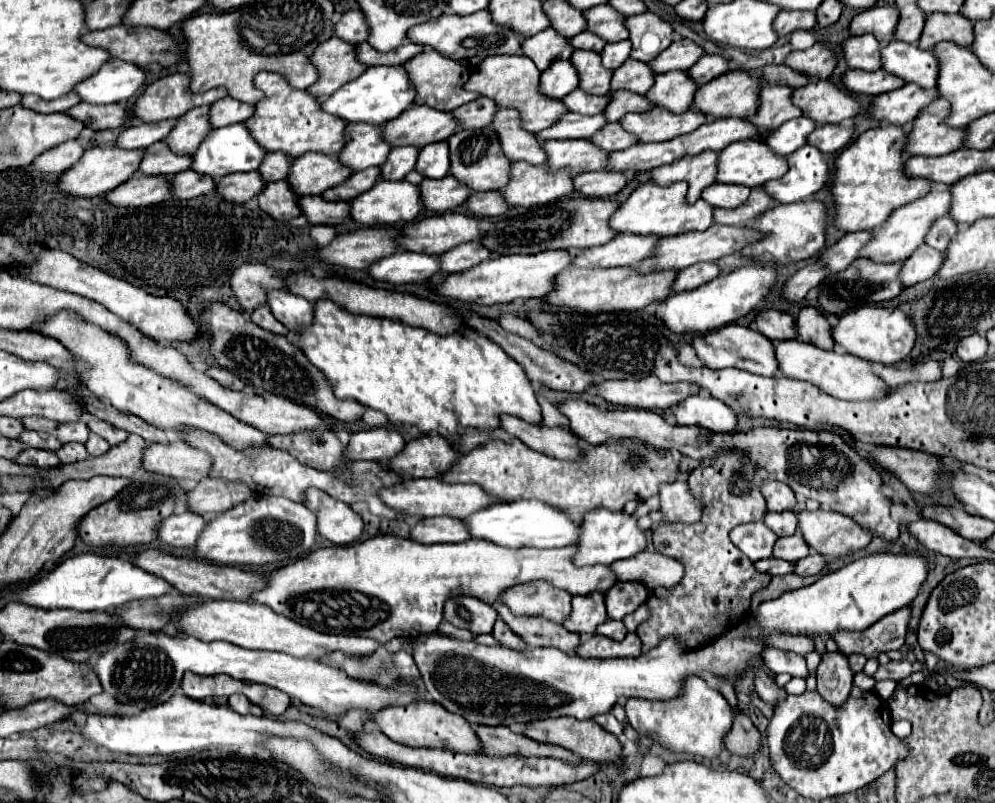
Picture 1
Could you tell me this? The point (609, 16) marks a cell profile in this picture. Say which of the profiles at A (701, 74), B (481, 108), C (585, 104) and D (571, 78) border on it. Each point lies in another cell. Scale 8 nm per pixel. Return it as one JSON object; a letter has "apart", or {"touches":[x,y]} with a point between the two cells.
{"A":"apart","B":"apart","C":"apart","D":"apart"}

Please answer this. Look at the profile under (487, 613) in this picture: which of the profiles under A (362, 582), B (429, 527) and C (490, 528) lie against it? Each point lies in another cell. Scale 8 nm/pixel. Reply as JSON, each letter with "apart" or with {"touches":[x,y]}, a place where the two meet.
{"A":{"touches":[468,594]},"B":"apart","C":"apart"}

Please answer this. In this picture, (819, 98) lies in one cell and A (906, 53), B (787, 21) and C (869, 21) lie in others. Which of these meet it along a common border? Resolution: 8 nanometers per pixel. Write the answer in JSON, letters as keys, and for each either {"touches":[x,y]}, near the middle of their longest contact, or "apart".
{"A":"apart","B":"apart","C":"apart"}

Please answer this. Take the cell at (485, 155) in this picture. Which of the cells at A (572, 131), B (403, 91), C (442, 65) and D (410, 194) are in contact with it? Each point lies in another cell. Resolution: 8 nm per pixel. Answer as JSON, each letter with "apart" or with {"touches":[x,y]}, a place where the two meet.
{"A":"apart","B":"apart","C":"apart","D":"apart"}

